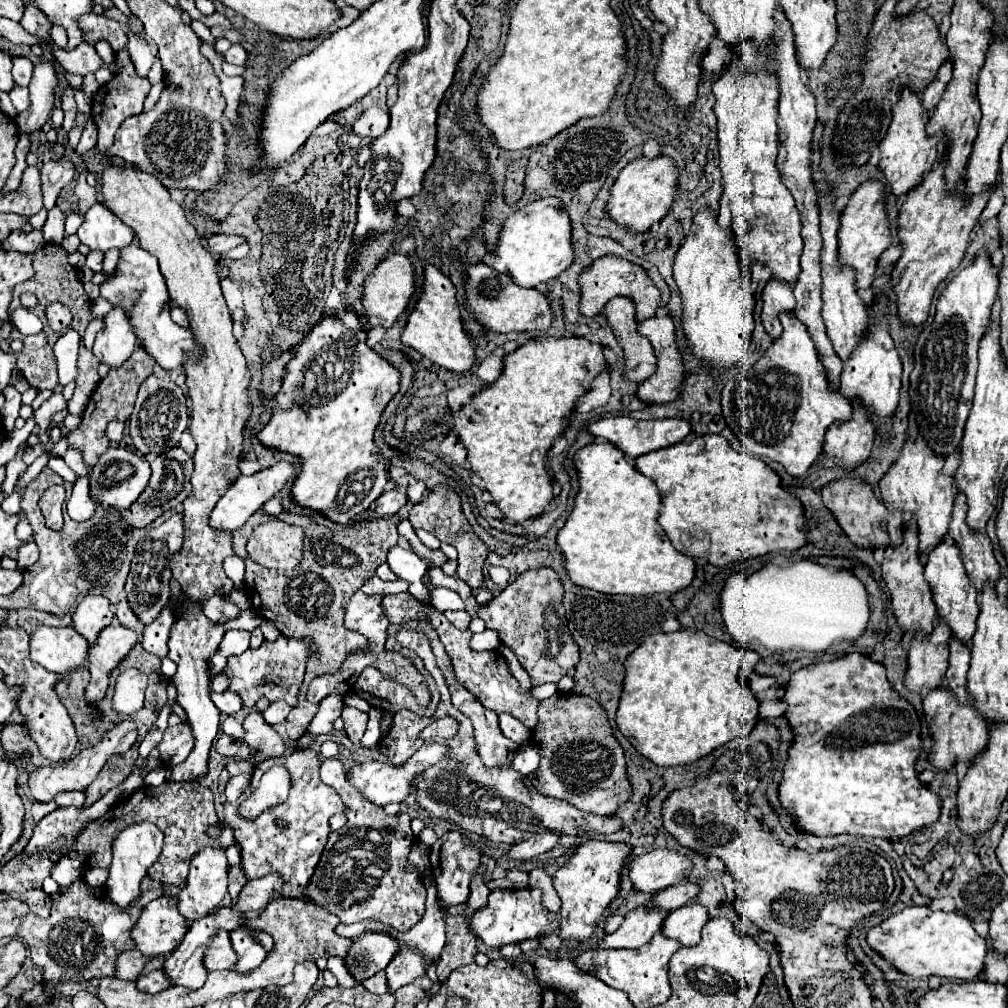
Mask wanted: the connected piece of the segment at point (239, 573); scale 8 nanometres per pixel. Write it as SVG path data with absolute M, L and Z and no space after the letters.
M234 555L227 557L223 562L226 575L233 581L236 589L244 585L245 564L241 558Z

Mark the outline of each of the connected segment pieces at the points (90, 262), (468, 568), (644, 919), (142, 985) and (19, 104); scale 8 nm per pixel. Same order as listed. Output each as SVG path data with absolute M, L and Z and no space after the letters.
M91 250L86 256L85 265L89 267L93 272L102 271L102 262L104 258L104 253L98 250Z
M439 483L437 487L433 487L419 503L413 505L409 517L411 517L413 527L423 527L425 531L433 533L439 541L445 541L445 543L449 543L457 549L457 553L459 553L459 557L457 557L457 563L459 563L457 577L461 581L465 581L471 589L479 589L483 585L483 581L485 581L483 567L485 567L485 561L487 561L487 555L489 555L489 547L475 535L471 523L463 515L461 497L451 485L441 485Z
M641 905L633 909L625 923L615 931L605 935L605 939L599 943L603 949L637 949L643 943L647 943L663 925L667 917L667 911L661 911L653 905Z
M159 969L159 971L151 971L149 975L139 975L137 987L139 991L145 991L145 993L161 993L171 987L171 981L167 979L165 971Z
M15 85L15 87L11 89L9 97L11 97L11 101L13 101L13 105L15 105L17 111L25 111L25 109L29 107L29 93L27 93L25 87Z

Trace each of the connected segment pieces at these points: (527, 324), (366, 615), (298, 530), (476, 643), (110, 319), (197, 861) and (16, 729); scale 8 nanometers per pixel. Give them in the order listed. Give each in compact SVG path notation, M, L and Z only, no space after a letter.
M485 263L467 267L467 307L477 315L477 319L495 333L523 333L523 331L547 331L553 323L551 299L547 291L523 289L511 281L511 277L497 273Z
M361 589L353 593L347 603L345 621L349 629L357 627L357 633L363 633L369 643L369 655L379 659L383 655L383 647L387 641L387 625L389 619L383 613L383 595L365 595Z
M271 519L255 527L251 539L247 541L247 553L251 561L263 567L291 571L303 557L303 541L303 527Z
M485 629L483 633L477 633L473 635L473 647L479 651L485 651L485 649L499 649L501 645L501 639L499 639L499 633L495 629Z
M115 305L103 321L105 325L97 333L93 353L99 361L111 367L119 367L119 363L123 363L135 351L135 327L131 323L129 313L119 305Z
M201 847L195 857L191 859L191 869L187 877L187 887L179 893L179 911L185 919L195 921L203 915L209 915L225 897L227 893L227 877L229 877L229 861L225 855L225 847Z
M9 723L3 727L1 733L1 745L7 753L31 753L31 763L37 767L43 765L51 765L49 759L43 759L43 755L39 755L39 749L35 747L35 741L31 739L29 731L25 725L17 725L17 723Z

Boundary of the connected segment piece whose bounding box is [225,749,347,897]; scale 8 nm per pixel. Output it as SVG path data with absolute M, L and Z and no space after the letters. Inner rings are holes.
M305 749L295 751L291 755L283 755L277 759L267 759L259 763L251 777L251 793L257 789L259 779L263 773L267 773L273 765L289 767L291 773L291 793L289 799L277 807L271 807L263 811L257 819L243 819L239 813L237 803L225 803L225 821L235 829L235 839L241 847L241 863L247 879L257 879L267 873L279 871L285 879L283 895L285 897L303 897L303 887L309 883L315 865L319 863L319 857L323 853L323 847L329 837L329 819L335 813L345 813L347 807L343 799L337 795L337 791L329 785L325 785L319 779L319 753ZM283 817L289 823L289 829L275 827L275 819Z

